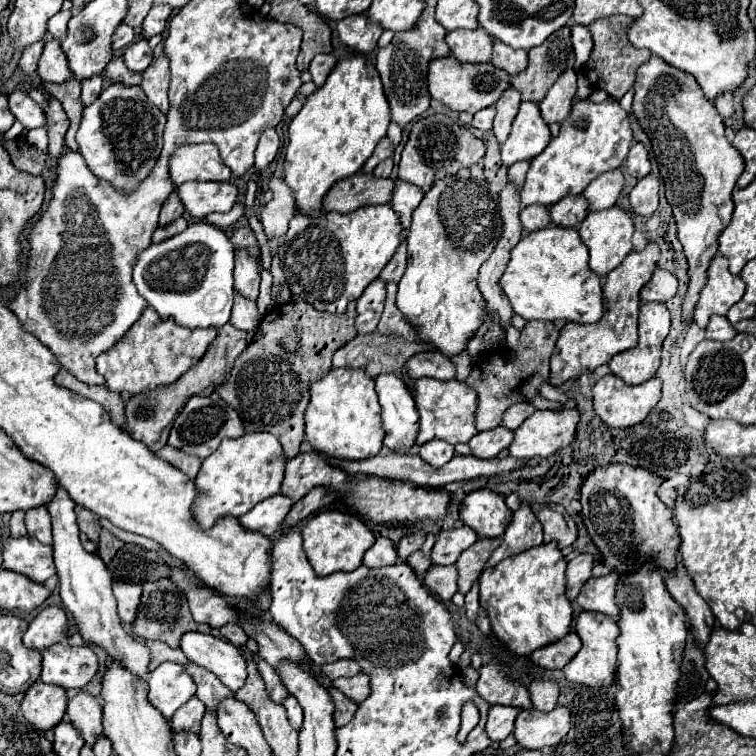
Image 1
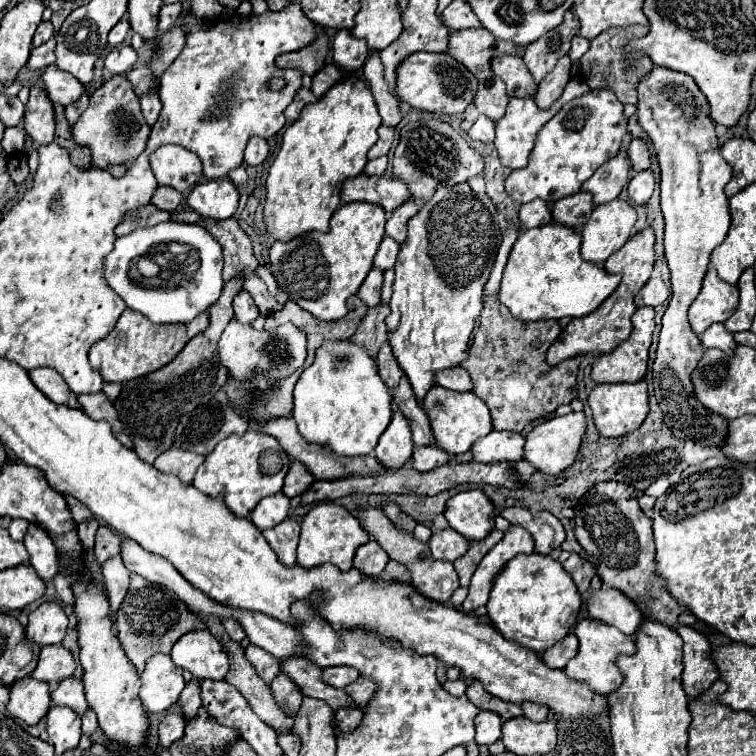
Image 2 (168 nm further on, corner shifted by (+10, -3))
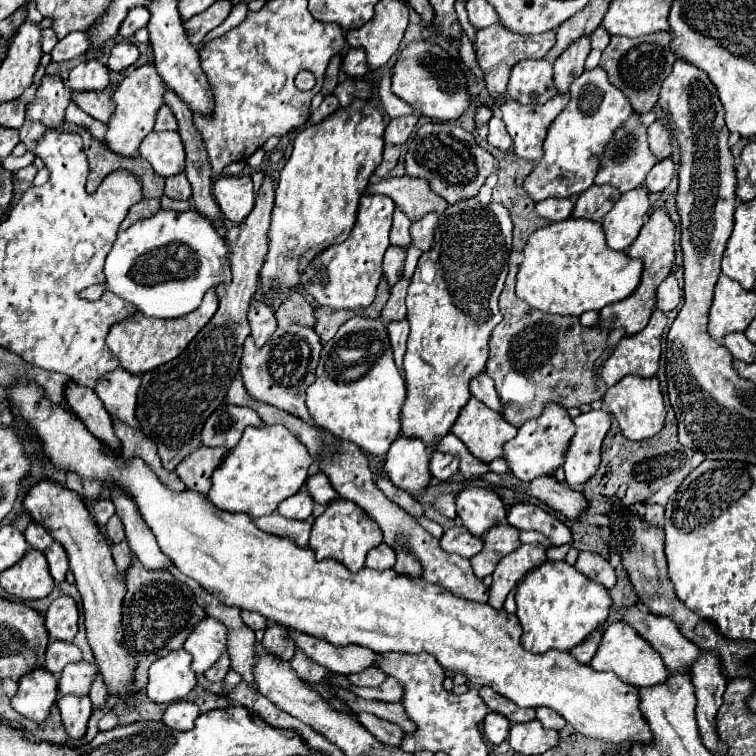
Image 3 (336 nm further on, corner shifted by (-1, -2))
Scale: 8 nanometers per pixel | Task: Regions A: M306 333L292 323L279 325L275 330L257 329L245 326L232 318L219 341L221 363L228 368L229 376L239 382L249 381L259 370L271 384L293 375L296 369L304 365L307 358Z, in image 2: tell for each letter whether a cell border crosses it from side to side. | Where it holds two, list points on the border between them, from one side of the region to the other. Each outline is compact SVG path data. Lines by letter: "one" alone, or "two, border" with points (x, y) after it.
A: one

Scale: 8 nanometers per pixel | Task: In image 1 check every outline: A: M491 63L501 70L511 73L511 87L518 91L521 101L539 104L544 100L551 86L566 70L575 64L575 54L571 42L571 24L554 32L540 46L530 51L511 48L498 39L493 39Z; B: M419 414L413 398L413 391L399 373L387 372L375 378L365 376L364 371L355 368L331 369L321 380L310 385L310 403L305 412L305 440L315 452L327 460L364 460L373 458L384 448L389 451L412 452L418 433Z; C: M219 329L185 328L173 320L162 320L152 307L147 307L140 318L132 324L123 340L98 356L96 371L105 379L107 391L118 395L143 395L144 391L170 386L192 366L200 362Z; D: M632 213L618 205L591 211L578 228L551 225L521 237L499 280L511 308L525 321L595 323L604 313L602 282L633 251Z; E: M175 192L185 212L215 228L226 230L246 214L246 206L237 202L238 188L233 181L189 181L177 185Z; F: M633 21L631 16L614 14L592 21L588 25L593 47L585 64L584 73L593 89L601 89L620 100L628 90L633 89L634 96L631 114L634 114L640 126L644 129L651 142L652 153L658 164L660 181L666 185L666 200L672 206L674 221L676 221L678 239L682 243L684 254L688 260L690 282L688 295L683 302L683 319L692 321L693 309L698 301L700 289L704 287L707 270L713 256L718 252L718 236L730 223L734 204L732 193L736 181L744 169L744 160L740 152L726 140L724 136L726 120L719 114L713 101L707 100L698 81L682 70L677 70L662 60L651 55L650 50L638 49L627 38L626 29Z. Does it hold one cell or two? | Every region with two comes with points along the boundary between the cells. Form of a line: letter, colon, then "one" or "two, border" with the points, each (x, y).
A: two, border (528, 51), (526, 67), (511, 76)
B: two, border (375, 378), (374, 390), (380, 406), (380, 423), (384, 431), (382, 444), (384, 447)
C: one
D: two, border (577, 228), (576, 231), (579, 238), (587, 247), (587, 266), (602, 281)
E: two, border (236, 200), (227, 211), (210, 212), (204, 219)
F: two, border (650, 54), (647, 60), (635, 71), (633, 88)

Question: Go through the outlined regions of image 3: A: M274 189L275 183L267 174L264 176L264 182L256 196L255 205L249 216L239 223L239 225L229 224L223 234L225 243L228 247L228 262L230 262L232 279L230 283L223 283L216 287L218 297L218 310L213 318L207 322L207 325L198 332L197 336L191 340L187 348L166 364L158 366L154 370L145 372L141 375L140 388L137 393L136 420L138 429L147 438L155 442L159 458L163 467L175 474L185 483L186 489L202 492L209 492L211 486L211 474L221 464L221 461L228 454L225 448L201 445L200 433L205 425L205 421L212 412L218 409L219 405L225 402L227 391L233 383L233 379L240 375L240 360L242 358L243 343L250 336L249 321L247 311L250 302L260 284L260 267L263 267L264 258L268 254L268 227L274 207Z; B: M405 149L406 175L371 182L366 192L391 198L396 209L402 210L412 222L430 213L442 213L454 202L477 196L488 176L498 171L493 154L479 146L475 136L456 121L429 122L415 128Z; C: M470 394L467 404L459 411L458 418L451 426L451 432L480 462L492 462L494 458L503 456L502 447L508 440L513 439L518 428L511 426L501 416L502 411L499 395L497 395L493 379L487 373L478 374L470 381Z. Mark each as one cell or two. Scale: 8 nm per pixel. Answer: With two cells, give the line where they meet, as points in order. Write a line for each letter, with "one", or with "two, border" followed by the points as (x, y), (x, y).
A: two, border (202, 445), (191, 451), (174, 470)
B: two, border (406, 175), (422, 177), (448, 204)
C: two, border (471, 395), (474, 395), (490, 409), (499, 412)

